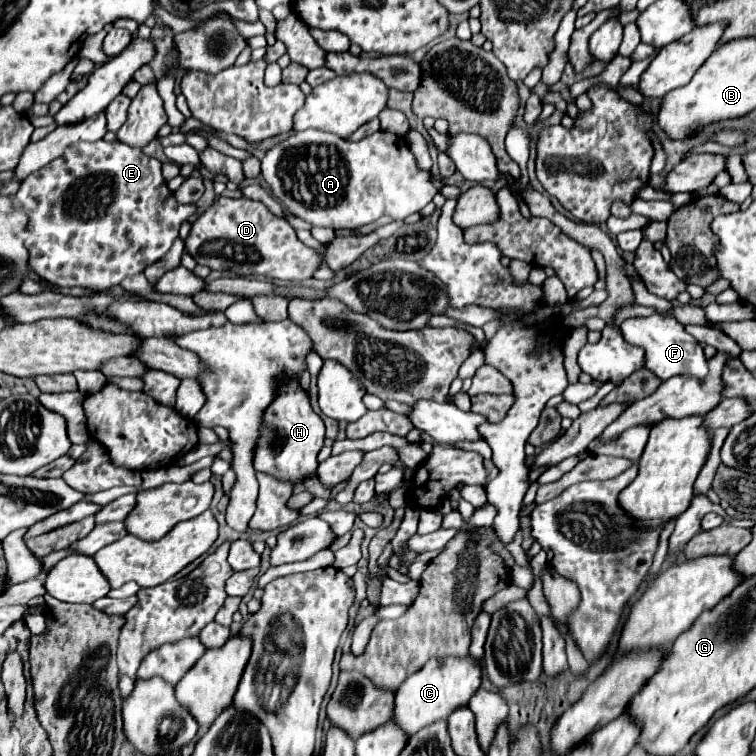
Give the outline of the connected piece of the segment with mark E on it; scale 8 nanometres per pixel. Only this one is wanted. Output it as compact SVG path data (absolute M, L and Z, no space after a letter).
M102 140L70 144L50 166L24 178L14 200L22 204L28 216L26 250L30 254L30 268L54 286L96 286L92 290L108 290L162 258L174 238L178 238L180 224L196 212L196 206L176 202L162 178L160 166L160 160L146 156L138 148L116 140Z

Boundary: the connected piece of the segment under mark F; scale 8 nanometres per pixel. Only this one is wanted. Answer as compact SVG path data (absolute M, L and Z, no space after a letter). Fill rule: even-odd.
M652 314L648 318L630 318L622 322L620 330L626 342L642 346L646 350L646 368L654 372L660 380L668 380L676 374L690 374L702 380L708 374L708 362L702 346L684 330L684 326L676 318L660 314Z

